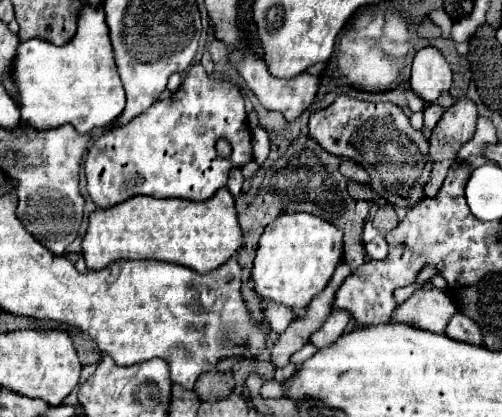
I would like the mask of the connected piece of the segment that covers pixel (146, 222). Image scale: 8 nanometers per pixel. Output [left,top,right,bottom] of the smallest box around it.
[82,188,242,274]

